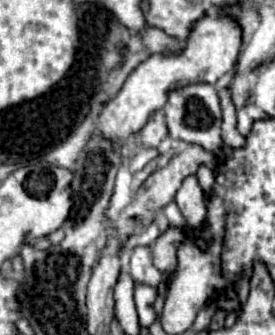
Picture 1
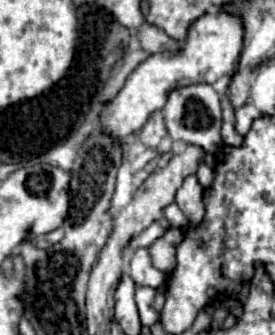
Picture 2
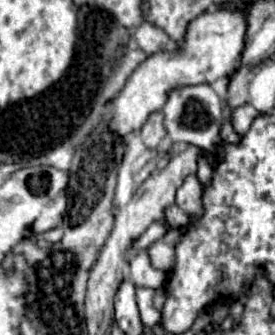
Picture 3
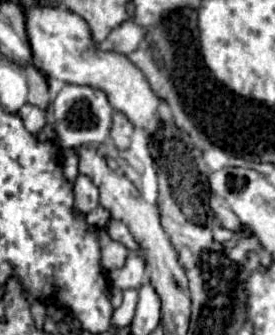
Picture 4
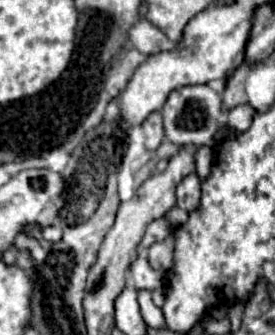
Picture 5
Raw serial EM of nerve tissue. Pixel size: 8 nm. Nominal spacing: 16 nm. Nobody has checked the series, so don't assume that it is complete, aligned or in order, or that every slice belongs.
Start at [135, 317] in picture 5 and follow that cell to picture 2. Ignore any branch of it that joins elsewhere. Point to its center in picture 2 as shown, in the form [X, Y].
[127, 314]

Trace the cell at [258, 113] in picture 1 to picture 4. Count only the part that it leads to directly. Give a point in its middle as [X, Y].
[32, 117]

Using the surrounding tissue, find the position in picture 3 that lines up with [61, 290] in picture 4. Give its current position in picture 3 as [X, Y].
[213, 290]

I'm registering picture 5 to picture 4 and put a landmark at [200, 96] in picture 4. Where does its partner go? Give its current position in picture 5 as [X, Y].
[74, 96]

